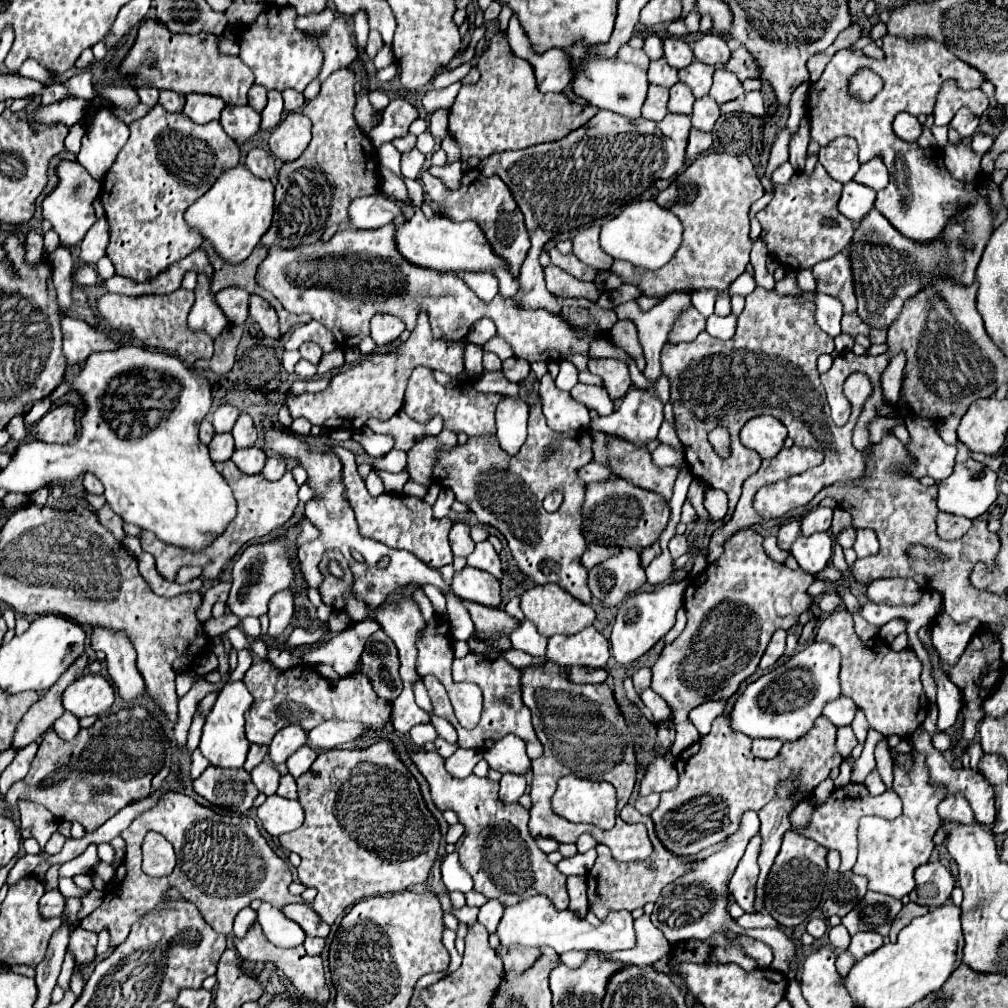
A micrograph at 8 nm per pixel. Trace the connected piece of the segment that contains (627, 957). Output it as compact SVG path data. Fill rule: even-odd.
M641 916L634 921L637 948L627 952L613 952L613 954L601 954L595 952L603 960L617 960L623 964L637 964L637 966L651 966L663 956L671 952L671 944L667 938L655 928L655 924L649 920L649 916Z

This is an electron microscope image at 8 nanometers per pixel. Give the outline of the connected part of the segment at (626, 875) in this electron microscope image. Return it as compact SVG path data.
M627 804L619 812L619 816L625 822L643 822L645 826L649 826L649 834L655 844L655 854L643 862L617 862L611 856L611 850L607 846L597 846L599 856L587 874L587 896L590 910L601 920L607 918L607 914L613 910L629 910L631 912L635 908L643 908L647 902L655 902L667 884L675 882L679 876L683 876L683 872L687 872L687 868L691 868L691 864L697 862L697 860L689 860L685 856L675 856L673 852L667 852L667 848L663 848L661 840L655 836L655 824L653 824L651 816L639 814L633 808L633 804Z

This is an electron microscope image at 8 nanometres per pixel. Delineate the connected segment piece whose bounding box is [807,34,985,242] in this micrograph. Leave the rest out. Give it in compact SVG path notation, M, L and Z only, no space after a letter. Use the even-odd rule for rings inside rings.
M887 34L883 38L883 50L885 62L869 58L863 54L863 50L853 48L845 48L833 56L823 76L809 86L807 112L811 124L811 140L819 142L819 146L825 146L837 136L851 136L859 144L861 162L873 156L881 156L889 170L889 184L877 192L875 208L903 236L917 242L927 242L941 234L949 216L959 206L969 206L975 200L977 194L971 194L971 188L975 188L977 182L963 184L951 178L943 166L943 154L939 148L925 150L919 144L899 140L899 136L895 136L895 132L891 130L891 120L895 120L899 112L907 112L915 117L932 114L939 86L947 78L957 78L957 82L965 90L971 90L981 88L985 76L983 72L953 56L953 52L949 52L943 44L933 40L907 42L903 38ZM863 66L879 74L885 82L883 90L871 102L859 102L847 92L849 76Z

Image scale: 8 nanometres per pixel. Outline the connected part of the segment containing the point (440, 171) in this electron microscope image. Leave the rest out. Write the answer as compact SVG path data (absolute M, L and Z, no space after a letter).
M455 160L455 162L451 162L451 164L445 164L445 166L441 166L441 168L431 168L431 174L435 174L435 176L439 176L441 180L445 180L445 184L449 186L449 188L457 188L459 186L459 180L461 180L461 160Z

